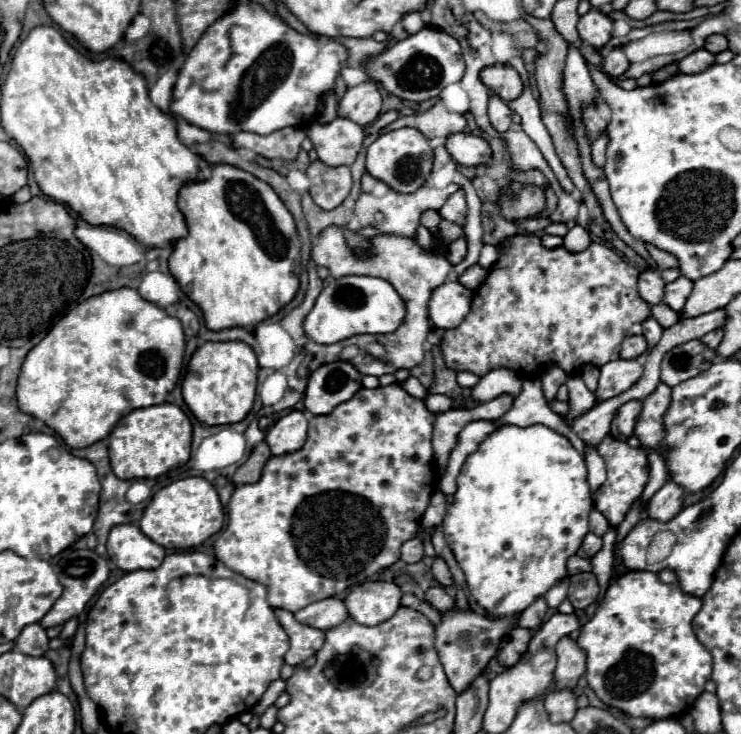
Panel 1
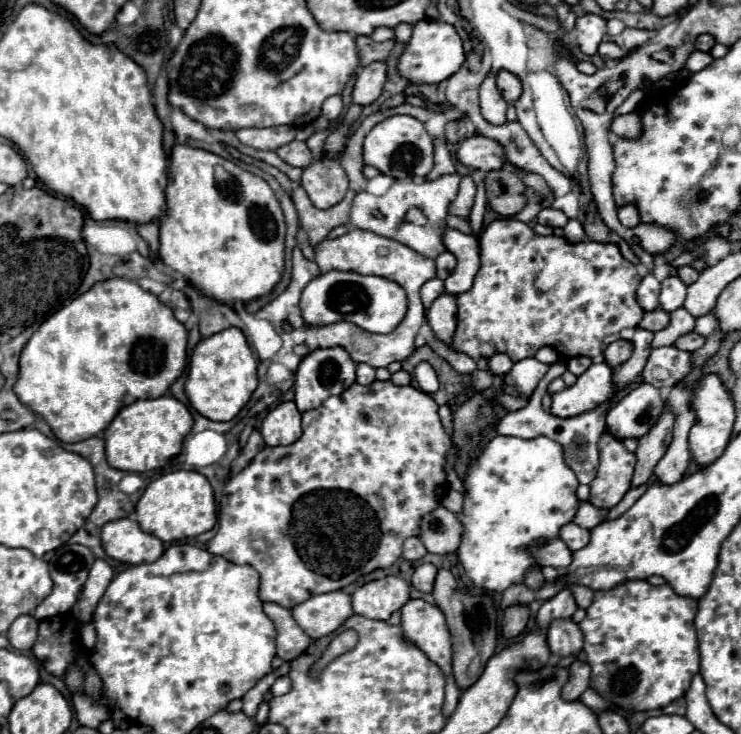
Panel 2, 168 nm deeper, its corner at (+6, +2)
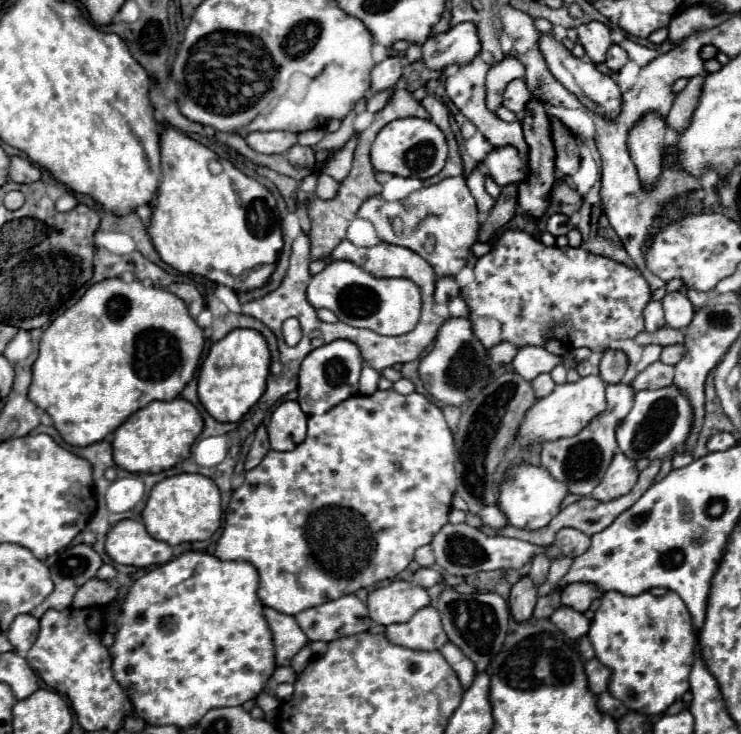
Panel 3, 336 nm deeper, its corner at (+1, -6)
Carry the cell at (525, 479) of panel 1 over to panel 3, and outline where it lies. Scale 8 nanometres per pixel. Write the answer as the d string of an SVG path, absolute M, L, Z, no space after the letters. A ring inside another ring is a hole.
M520 463L510 469L510 477L500 487L498 507L508 517L508 523L522 529L540 529L546 527L548 521L560 513L560 503L568 495L568 489L550 477L544 467L534 467L528 463Z

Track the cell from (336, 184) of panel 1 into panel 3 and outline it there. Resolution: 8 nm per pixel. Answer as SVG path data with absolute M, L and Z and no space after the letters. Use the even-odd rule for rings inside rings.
M320 173L318 187L316 187L316 197L320 197L320 199L332 199L336 193L338 193L338 181L332 179L330 175Z

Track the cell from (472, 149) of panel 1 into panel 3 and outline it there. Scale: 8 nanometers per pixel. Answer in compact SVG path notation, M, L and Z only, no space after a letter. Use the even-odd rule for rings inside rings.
M514 147L494 149L486 155L482 165L486 165L488 175L492 175L492 179L502 187L520 183L524 181L524 177L528 177L528 163L518 155Z

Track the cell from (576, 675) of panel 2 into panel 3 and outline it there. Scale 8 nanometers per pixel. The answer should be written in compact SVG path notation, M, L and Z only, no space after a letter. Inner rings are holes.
M592 657L590 661L586 661L586 675L588 675L588 685L590 691L600 695L604 691L608 691L608 681L612 671L604 665L600 665L600 661L596 661L596 657Z

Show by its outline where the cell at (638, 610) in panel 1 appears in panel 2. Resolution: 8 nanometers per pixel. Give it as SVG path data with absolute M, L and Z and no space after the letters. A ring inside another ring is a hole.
M635 579L635 581L625 581L623 585L617 585L615 589L609 591L595 591L595 599L587 609L587 617L579 623L579 629L583 633L583 651L587 655L587 663L591 667L591 687L595 691L599 691L599 695L603 695L609 703L631 711L653 711L653 709L661 709L665 705L669 705L671 701L679 699L685 695L685 691L691 685L691 677L695 677L699 673L699 643L697 643L697 633L693 627L693 619L697 613L697 601L691 597L681 597L677 595L667 583L661 587L649 585L645 579Z

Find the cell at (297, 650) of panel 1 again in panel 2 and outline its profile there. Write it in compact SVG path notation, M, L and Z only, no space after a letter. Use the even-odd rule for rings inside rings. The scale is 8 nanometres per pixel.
M265 603L263 609L277 629L277 655L287 661L293 661L299 655L303 655L311 639L295 623L295 619L291 617L291 611L277 603Z

